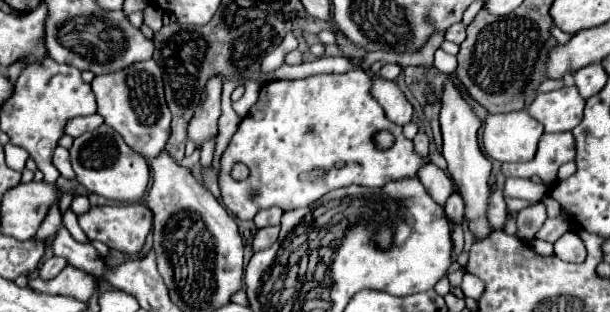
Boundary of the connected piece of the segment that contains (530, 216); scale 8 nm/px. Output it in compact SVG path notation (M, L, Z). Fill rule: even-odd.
M539 202L539 204L533 204L525 210L521 210L517 214L517 236L521 240L533 240L537 230L541 228L541 224L545 222L547 214L545 214L545 204Z

